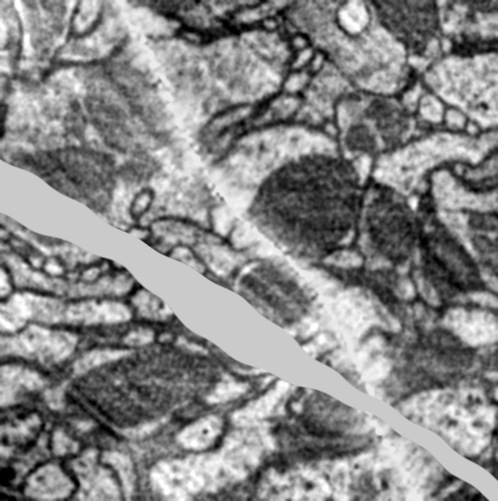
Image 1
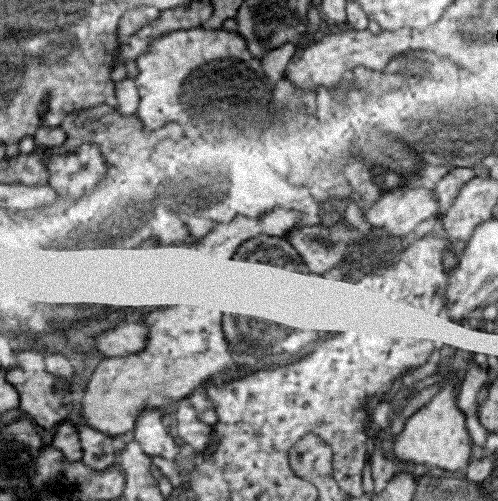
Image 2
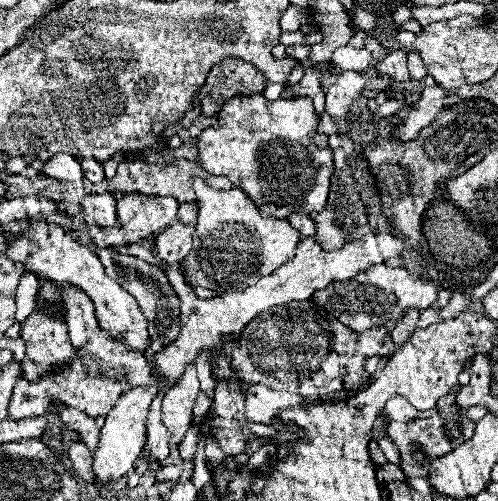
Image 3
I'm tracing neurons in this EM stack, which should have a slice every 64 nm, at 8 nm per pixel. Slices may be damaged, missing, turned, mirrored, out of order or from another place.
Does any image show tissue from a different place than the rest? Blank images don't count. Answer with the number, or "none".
none

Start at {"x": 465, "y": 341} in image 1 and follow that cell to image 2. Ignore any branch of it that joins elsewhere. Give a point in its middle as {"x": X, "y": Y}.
{"x": 401, "y": 211}

